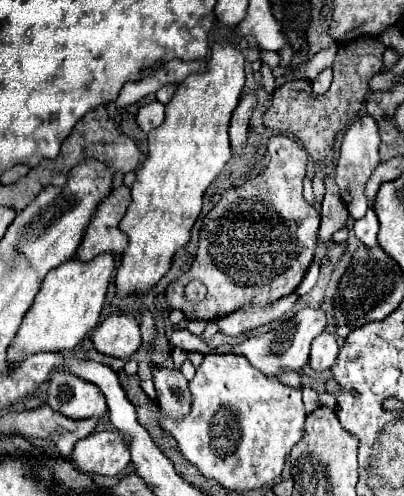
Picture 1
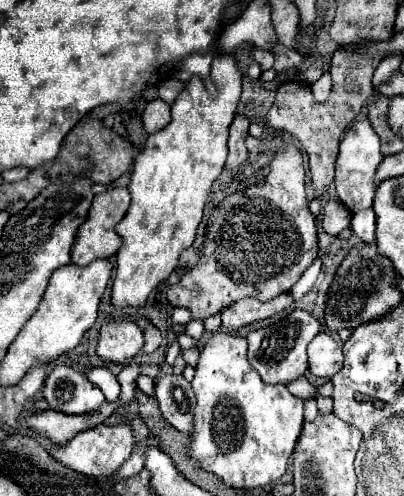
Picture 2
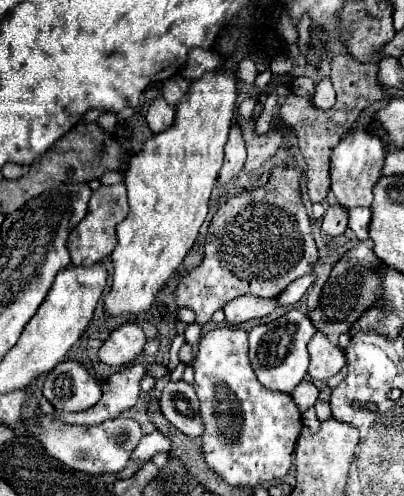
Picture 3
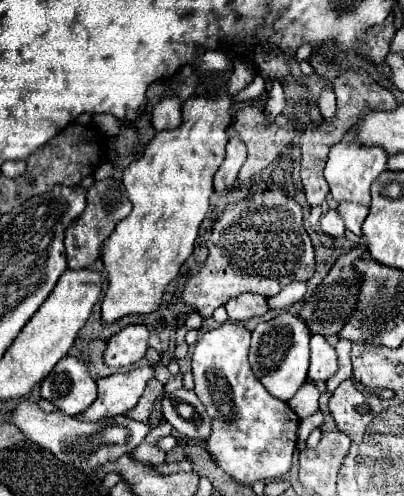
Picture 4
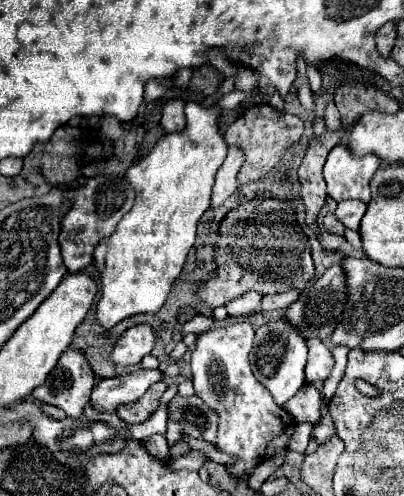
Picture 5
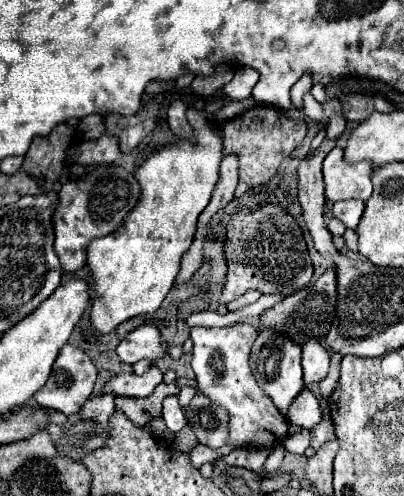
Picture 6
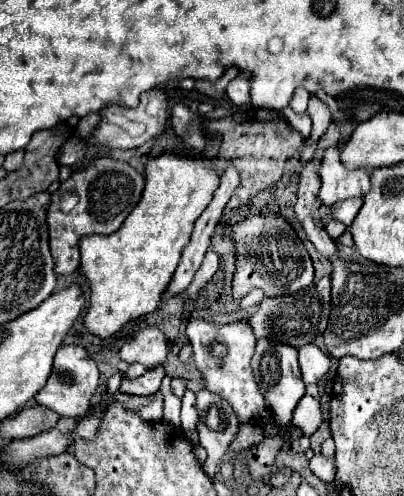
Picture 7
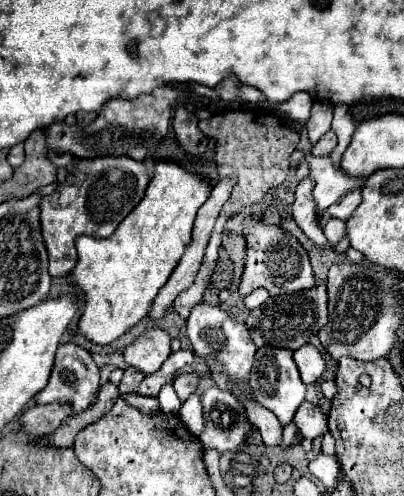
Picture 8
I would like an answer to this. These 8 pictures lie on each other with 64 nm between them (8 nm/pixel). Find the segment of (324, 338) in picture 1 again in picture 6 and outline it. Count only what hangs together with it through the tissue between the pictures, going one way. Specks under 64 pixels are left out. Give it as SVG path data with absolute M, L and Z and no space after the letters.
M308 342L302 346L302 370L304 370L304 382L320 382L326 378L330 366L330 354L316 342Z

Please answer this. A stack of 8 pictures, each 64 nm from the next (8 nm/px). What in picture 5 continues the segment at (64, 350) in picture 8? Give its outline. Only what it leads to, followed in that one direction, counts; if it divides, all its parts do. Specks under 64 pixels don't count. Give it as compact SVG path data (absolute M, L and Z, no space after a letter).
M68 348L48 374L48 380L36 388L32 396L44 404L62 408L72 418L78 418L90 402L92 388L94 372L86 356L80 350Z

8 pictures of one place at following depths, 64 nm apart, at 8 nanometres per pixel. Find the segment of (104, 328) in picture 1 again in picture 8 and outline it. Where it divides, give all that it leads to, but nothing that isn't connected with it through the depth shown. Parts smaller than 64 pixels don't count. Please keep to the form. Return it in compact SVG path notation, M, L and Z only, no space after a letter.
M154 328L142 334L134 344L124 350L126 366L132 366L144 374L154 374L170 354L170 336L166 330Z

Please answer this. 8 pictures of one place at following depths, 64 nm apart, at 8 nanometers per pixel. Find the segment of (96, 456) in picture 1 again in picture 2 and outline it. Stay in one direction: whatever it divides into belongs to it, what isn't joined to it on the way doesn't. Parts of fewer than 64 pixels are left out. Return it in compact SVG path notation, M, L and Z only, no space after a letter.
M100 424L100 426L94 426L90 430L78 432L64 446L52 444L48 452L56 460L60 460L64 466L68 466L76 472L82 472L86 476L112 476L130 458L134 444L136 444L136 436L134 436L134 430L130 424L116 424L116 426Z

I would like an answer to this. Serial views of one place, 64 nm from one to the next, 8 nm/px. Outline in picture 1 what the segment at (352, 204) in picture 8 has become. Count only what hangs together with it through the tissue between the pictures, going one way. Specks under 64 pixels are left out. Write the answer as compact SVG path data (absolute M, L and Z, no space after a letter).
M368 208L368 212L354 222L354 234L356 234L358 240L362 240L368 248L372 248L372 246L378 244L378 240L376 240L378 228L380 228L378 216L374 214L372 208Z

